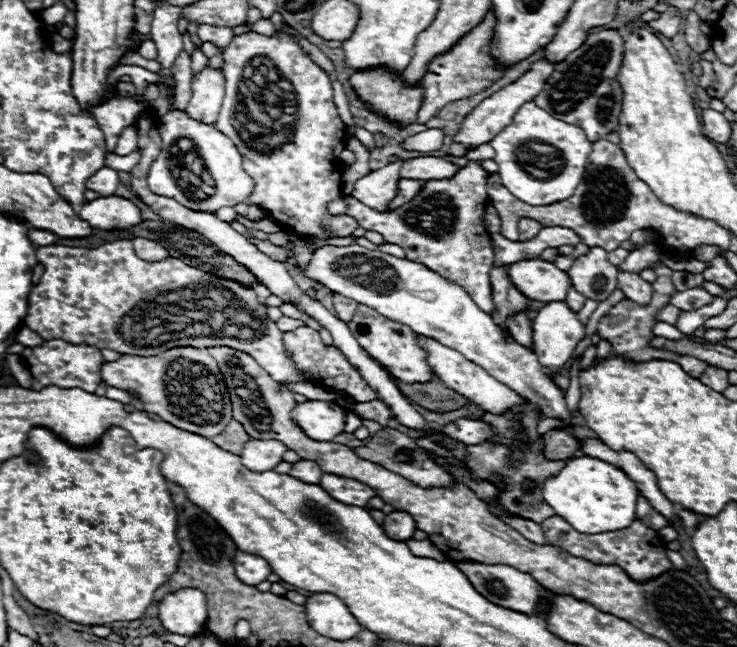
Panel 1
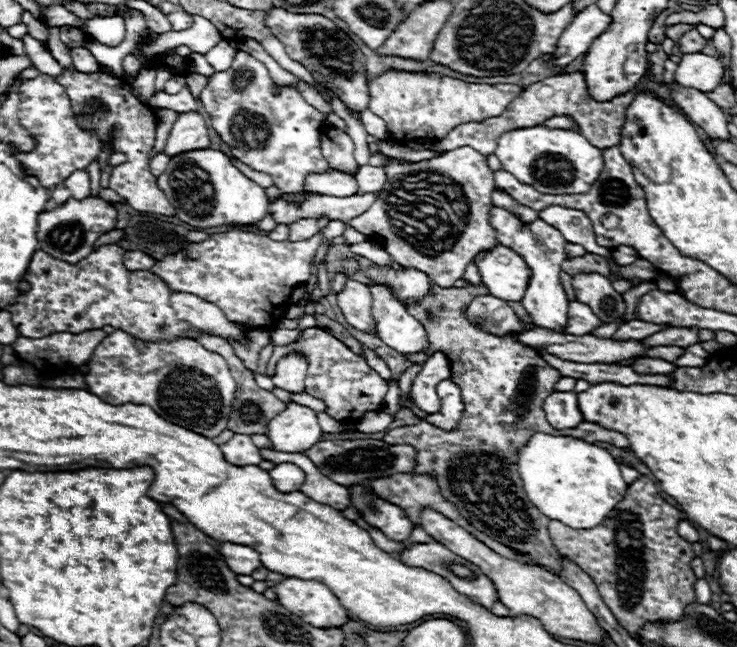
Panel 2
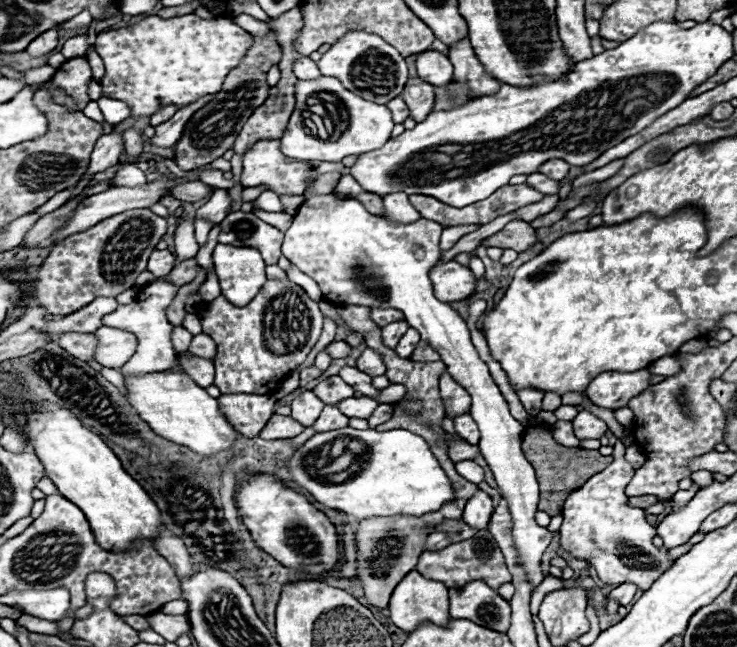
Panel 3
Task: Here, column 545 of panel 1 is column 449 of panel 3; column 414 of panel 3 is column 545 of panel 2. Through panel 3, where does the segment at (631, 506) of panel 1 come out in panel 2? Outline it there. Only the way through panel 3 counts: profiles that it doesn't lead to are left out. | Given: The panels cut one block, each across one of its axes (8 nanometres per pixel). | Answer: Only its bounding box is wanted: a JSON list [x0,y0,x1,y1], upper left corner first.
[518,434,626,530]

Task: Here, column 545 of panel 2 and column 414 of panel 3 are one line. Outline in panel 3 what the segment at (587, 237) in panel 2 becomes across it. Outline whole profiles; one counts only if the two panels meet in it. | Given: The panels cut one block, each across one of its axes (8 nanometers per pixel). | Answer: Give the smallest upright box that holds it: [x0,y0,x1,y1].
[384,192,420,222]

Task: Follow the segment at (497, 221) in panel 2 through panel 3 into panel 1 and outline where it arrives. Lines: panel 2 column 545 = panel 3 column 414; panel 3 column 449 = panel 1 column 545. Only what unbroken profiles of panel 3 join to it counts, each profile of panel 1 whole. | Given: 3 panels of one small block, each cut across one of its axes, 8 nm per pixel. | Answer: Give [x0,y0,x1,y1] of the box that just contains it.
[532,300,584,374]

